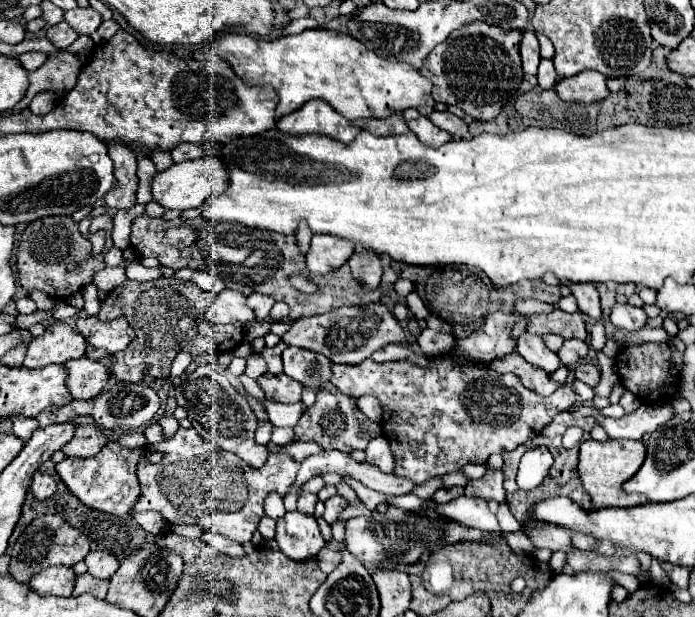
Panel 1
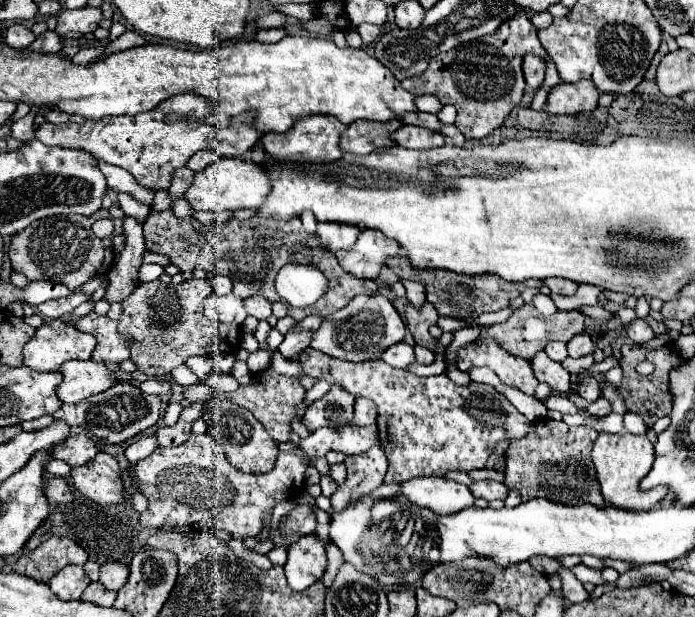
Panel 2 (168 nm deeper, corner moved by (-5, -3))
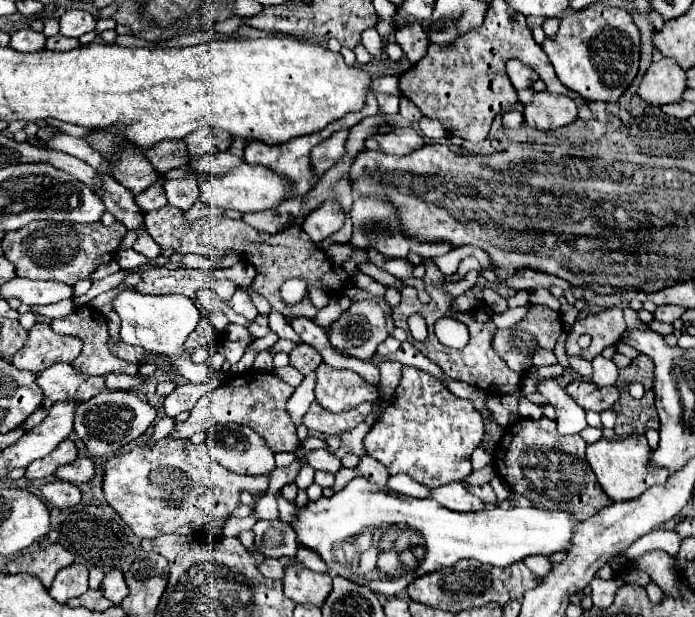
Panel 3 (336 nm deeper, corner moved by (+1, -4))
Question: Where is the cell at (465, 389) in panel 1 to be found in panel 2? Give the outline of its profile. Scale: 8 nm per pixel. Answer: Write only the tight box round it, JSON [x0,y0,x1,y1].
[299,349,531,485]

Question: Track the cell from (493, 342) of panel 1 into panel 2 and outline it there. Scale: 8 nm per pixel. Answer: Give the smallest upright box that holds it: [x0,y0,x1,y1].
[473,303,585,359]

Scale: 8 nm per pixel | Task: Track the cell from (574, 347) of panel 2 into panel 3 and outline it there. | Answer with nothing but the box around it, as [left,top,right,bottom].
[565,308,627,360]

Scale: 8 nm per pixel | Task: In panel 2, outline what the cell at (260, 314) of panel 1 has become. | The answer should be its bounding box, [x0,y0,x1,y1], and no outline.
[243,295,271,321]

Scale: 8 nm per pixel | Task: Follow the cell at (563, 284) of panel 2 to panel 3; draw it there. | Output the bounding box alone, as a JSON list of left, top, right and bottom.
[505,268,569,290]

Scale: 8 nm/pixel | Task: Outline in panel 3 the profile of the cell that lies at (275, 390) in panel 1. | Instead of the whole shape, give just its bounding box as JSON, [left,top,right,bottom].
[171,370,301,452]

